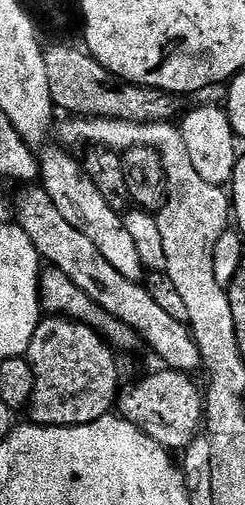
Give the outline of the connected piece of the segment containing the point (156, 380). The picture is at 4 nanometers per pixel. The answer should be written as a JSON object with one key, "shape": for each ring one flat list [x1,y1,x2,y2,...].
{"shape":[[160,368,160,371,136,381,130,388,126,386,120,390,117,411,168,451,183,451,199,435,206,418,203,391,191,380,185,372]]}

